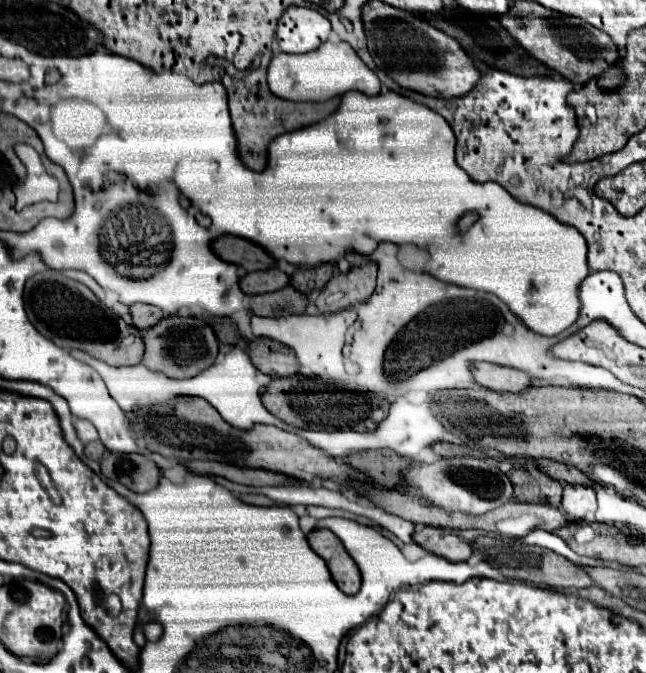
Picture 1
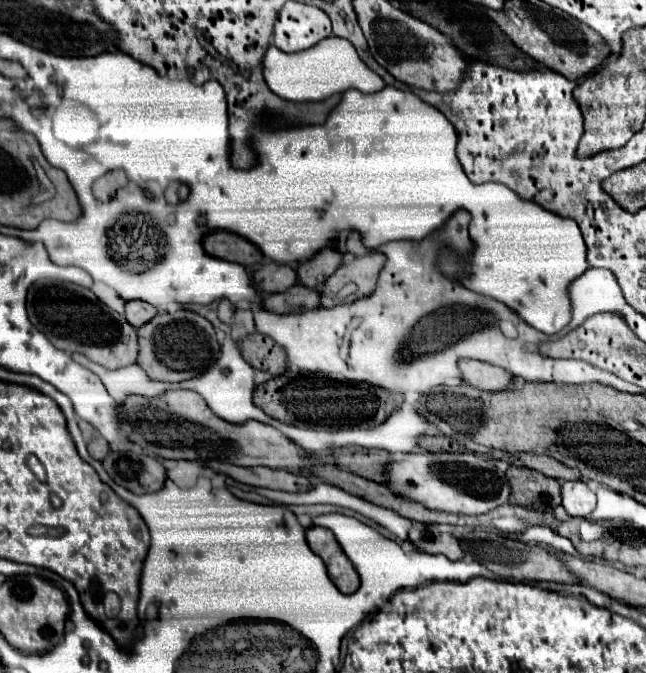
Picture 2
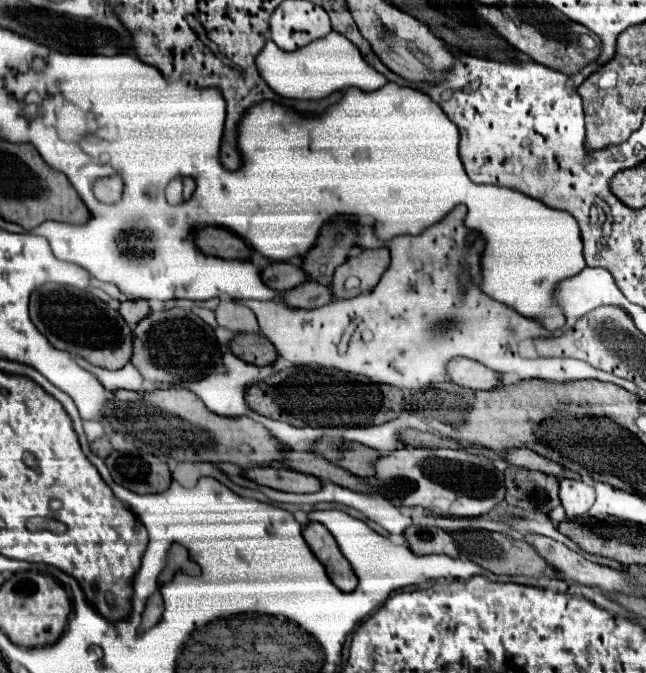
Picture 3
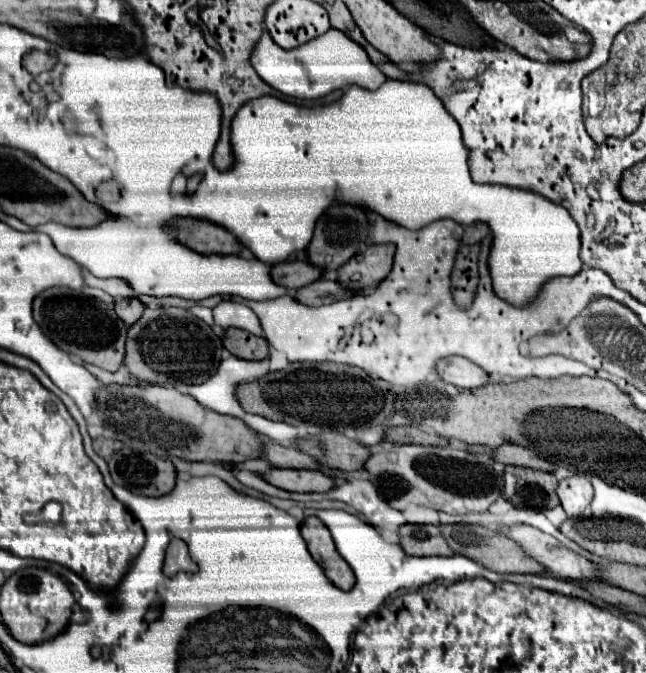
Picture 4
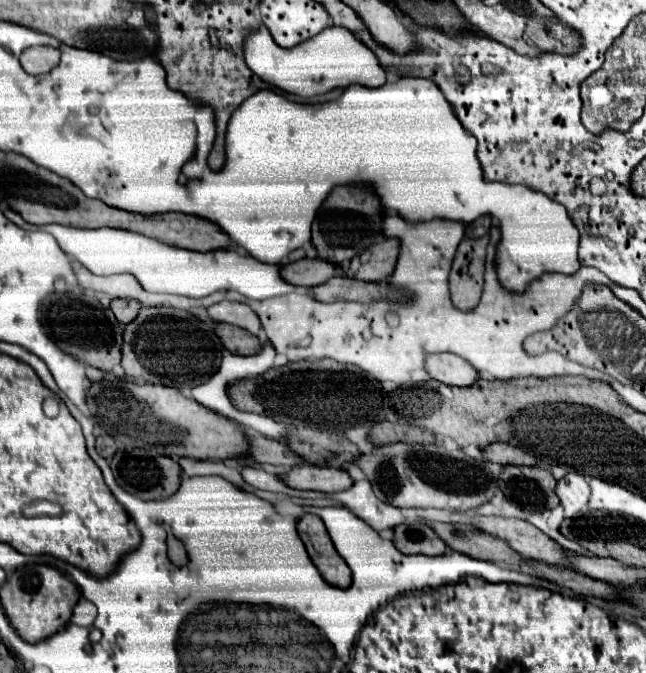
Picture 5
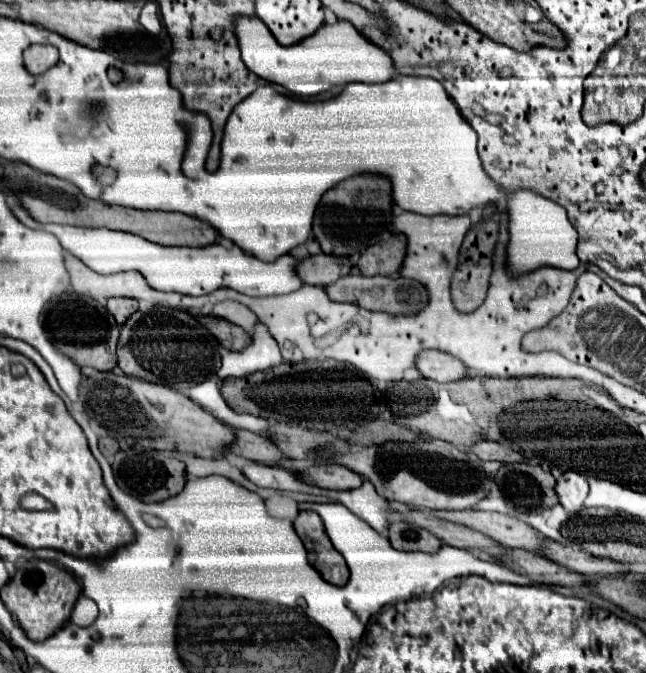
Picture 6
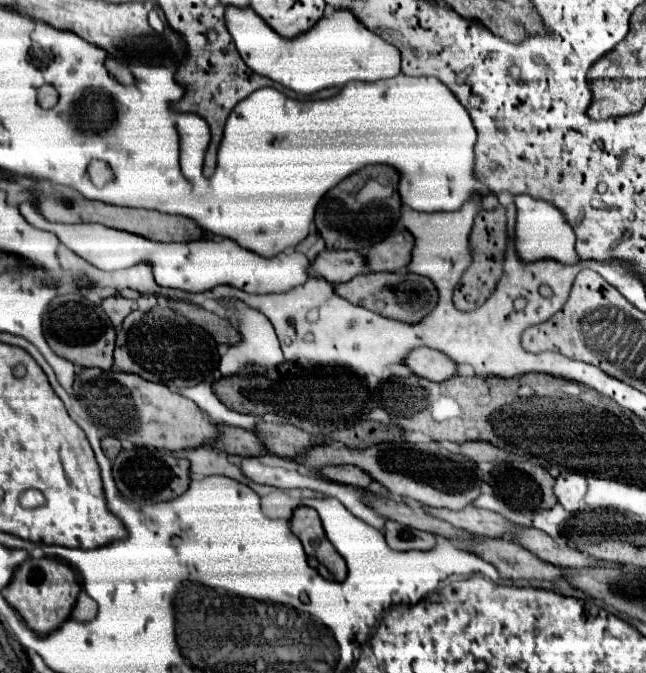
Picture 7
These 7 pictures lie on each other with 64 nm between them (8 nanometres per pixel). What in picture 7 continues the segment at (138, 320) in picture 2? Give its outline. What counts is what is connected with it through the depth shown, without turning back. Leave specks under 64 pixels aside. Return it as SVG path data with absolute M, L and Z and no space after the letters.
M112 296L112 298L106 298L106 300L102 302L102 308L104 308L104 312L108 312L112 324L114 324L114 326L120 326L122 320L124 320L132 310L138 308L138 304L136 304L136 300L130 300L130 298Z

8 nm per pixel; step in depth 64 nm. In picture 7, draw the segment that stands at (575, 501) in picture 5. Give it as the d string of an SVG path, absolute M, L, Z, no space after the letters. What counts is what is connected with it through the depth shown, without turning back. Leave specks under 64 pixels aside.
M562 472L556 478L554 494L566 510L576 512L576 510L580 510L580 504L586 496L586 478L578 472Z

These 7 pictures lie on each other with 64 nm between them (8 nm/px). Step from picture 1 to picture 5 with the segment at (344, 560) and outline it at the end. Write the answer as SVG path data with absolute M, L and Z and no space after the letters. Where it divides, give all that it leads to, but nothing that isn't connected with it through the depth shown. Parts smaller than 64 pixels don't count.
M304 514L298 520L298 534L324 580L336 588L348 588L352 584L352 572L336 552L324 522L314 514Z

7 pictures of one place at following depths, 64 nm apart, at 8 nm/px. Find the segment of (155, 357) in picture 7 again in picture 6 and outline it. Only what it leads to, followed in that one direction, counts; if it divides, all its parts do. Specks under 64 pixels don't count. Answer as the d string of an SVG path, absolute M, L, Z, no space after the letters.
M158 306L146 312L138 310L122 326L118 366L126 376L134 376L154 384L164 384L184 392L196 386L198 382L212 378L212 372L216 372L220 366L218 348L218 340L192 314L184 310L170 310Z

